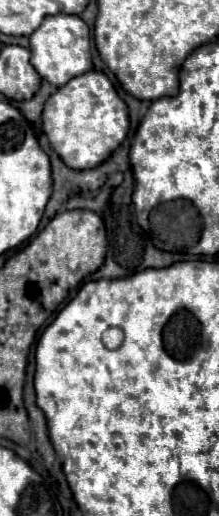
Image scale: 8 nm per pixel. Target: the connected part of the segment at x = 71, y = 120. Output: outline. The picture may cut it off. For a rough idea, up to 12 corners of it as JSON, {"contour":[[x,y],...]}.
{"contour":[[99,70],[43,108],[43,132],[69,168],[121,146],[127,106]]}

